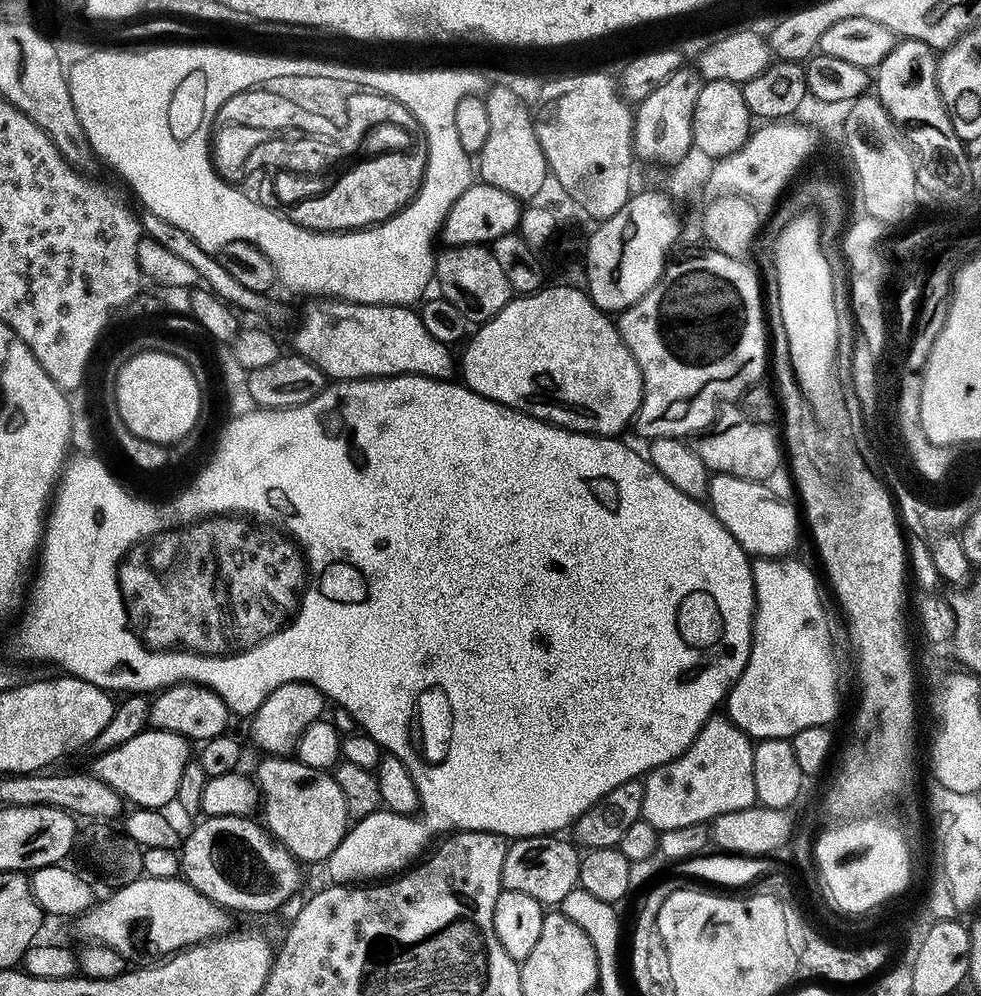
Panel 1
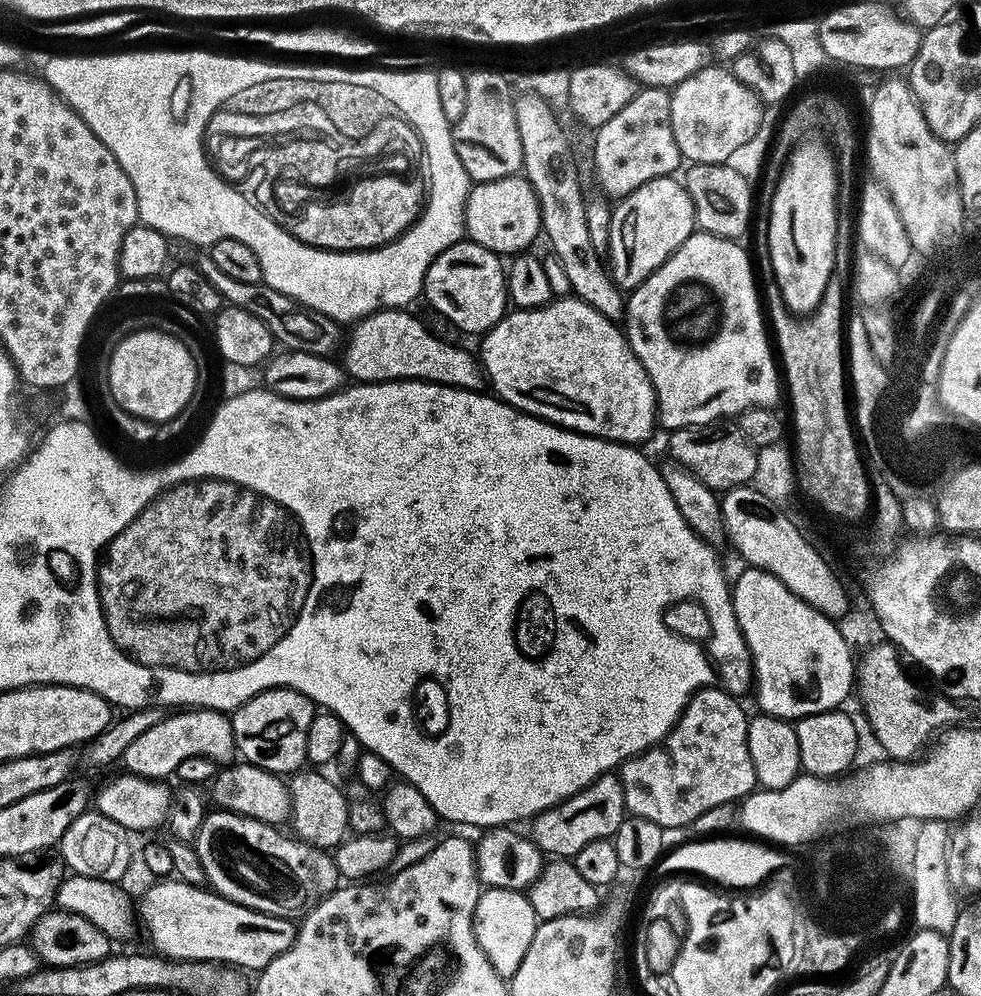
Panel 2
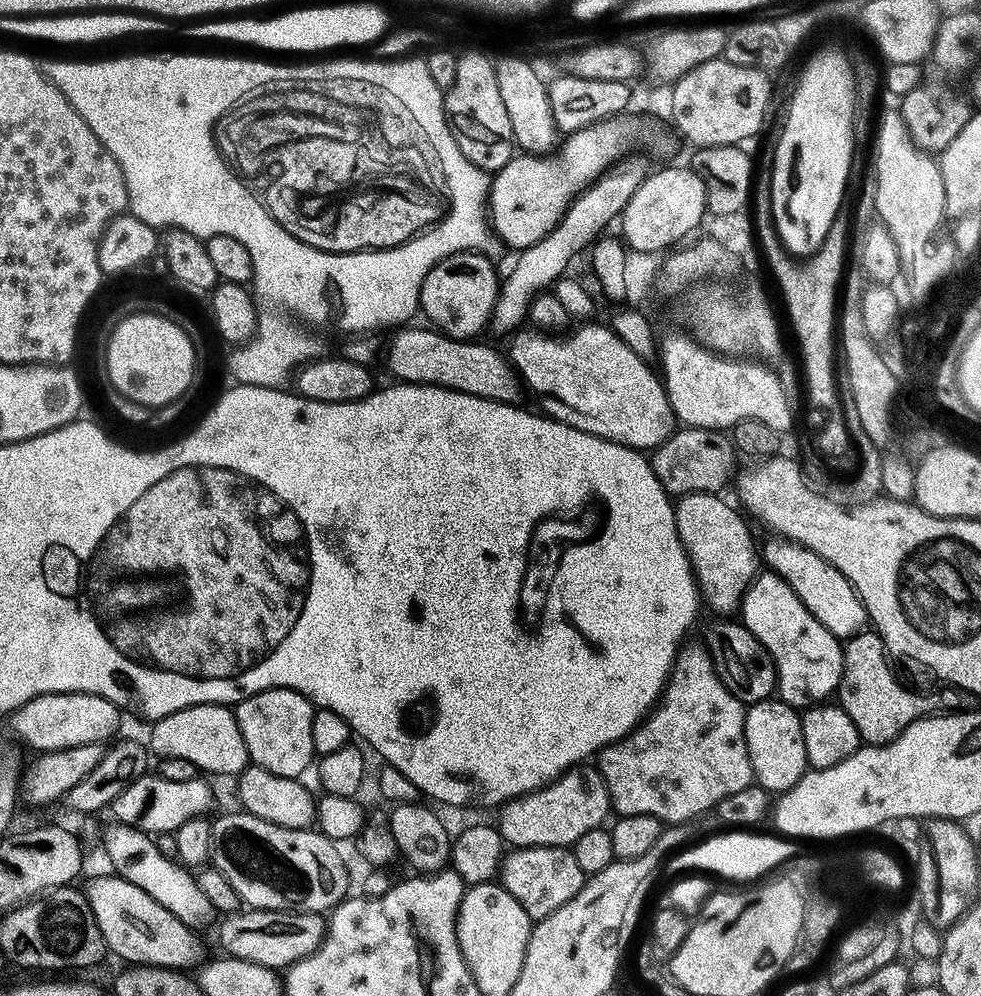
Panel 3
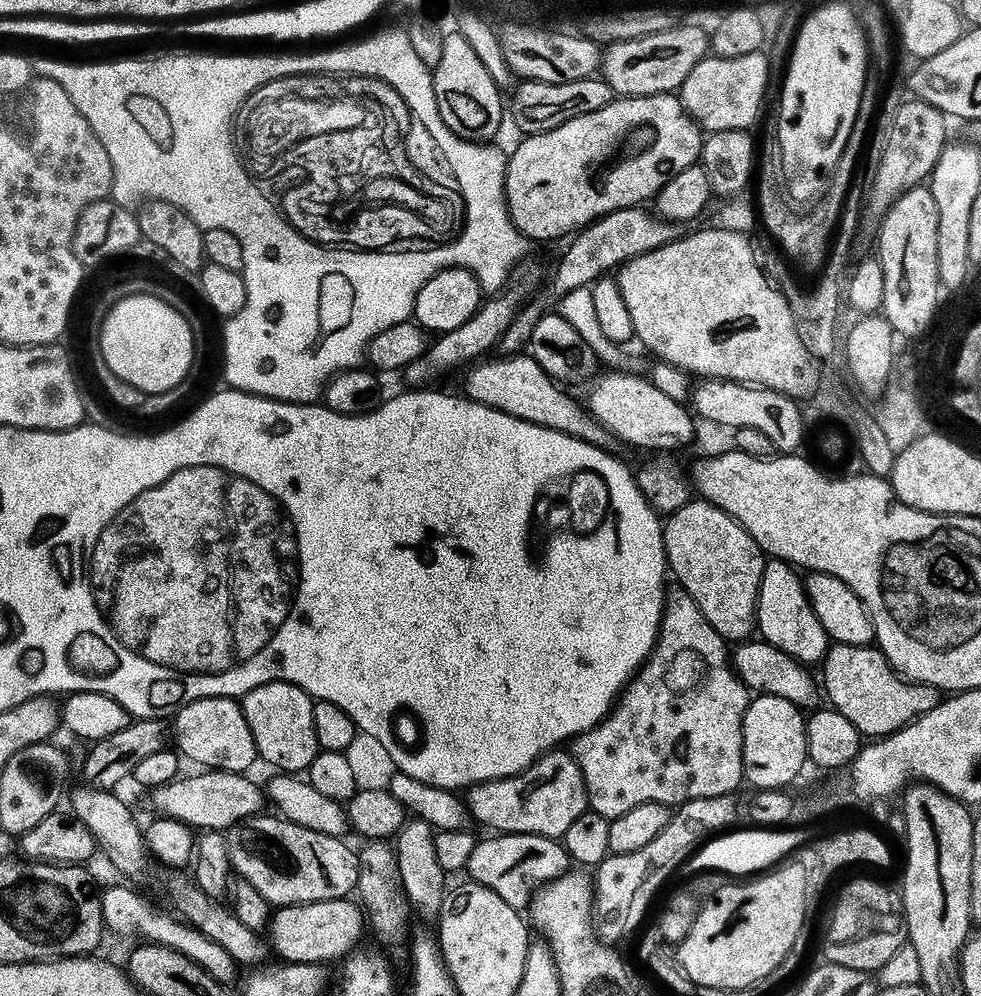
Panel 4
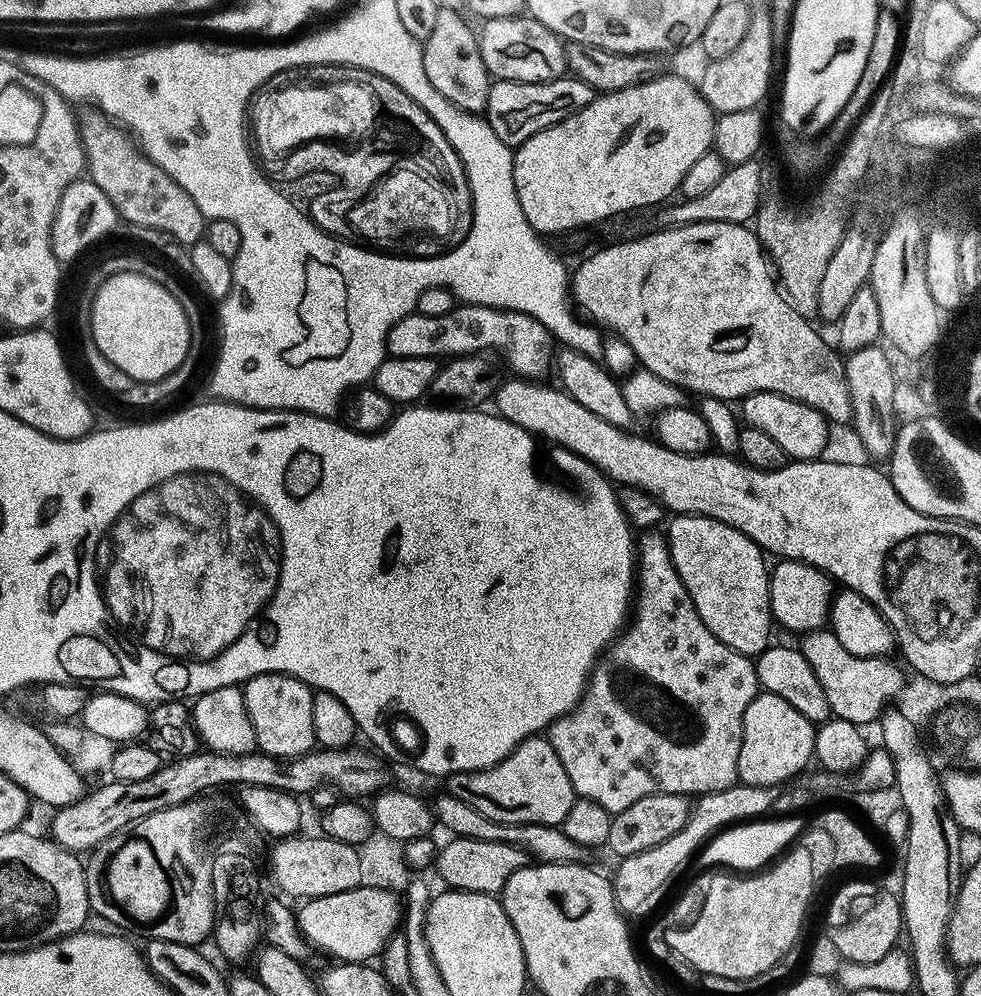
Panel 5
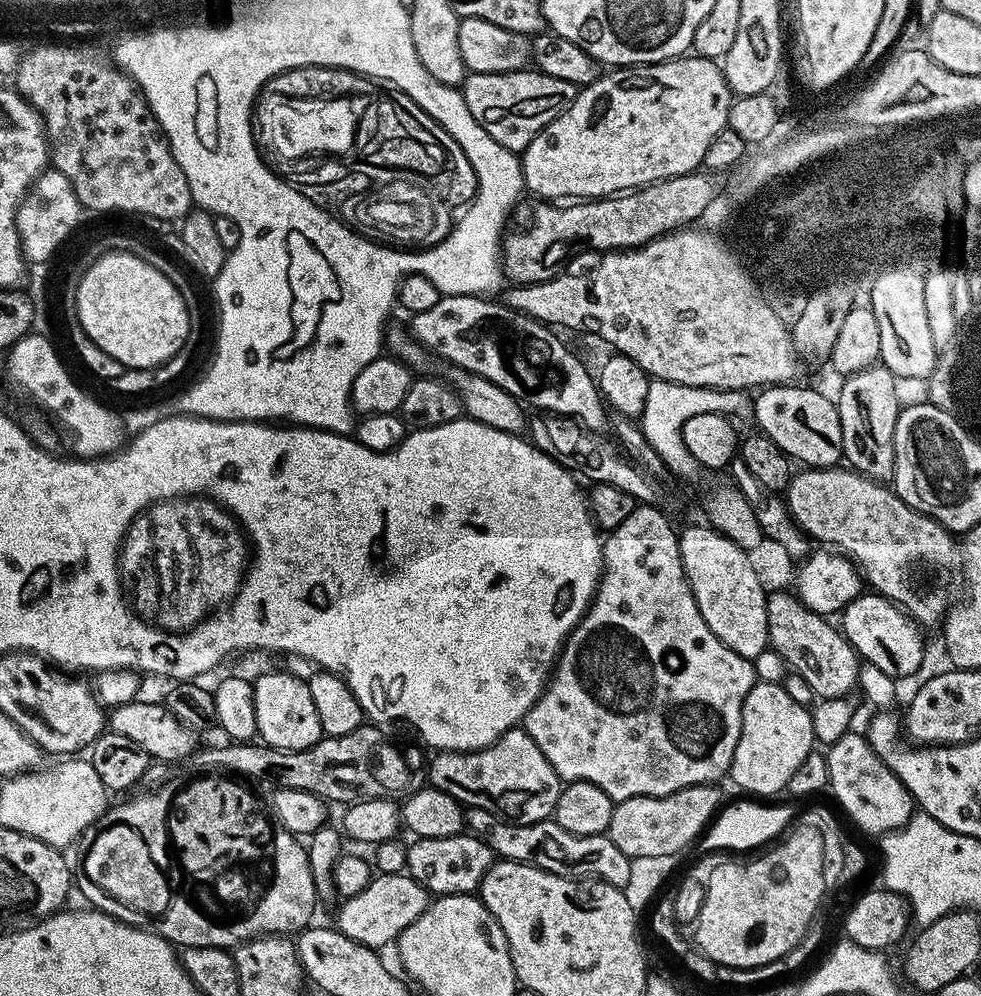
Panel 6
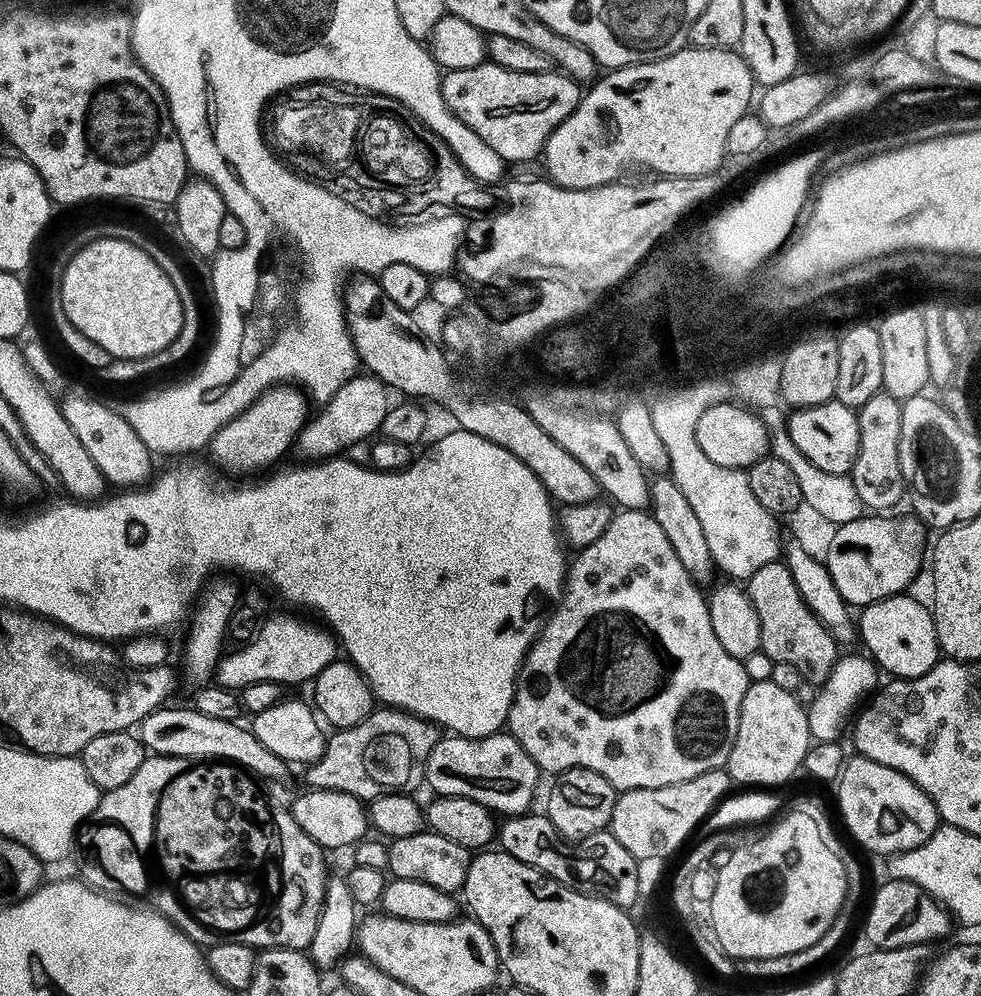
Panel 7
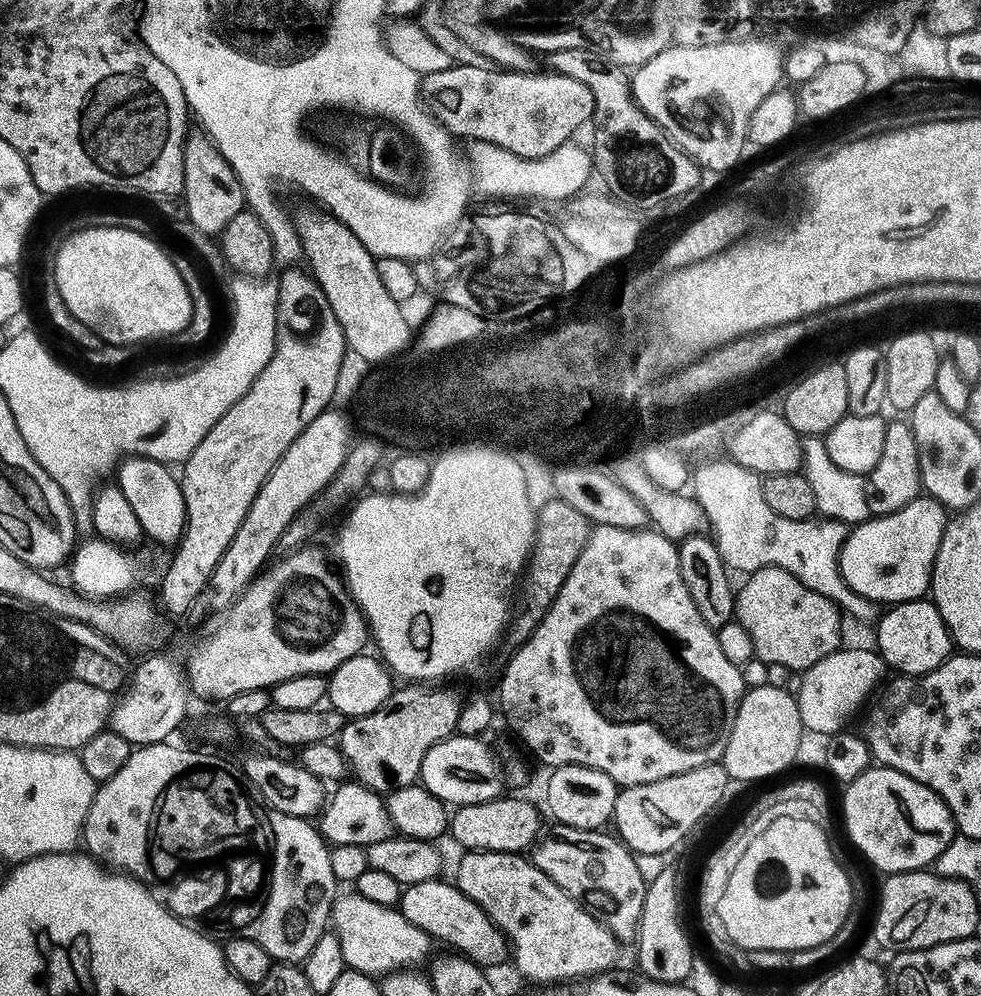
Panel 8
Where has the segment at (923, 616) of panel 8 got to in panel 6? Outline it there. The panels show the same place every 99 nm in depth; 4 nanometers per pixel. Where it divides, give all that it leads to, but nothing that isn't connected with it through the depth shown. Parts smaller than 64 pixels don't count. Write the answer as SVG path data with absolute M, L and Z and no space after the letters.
M861 594L842 609L842 631L861 661L873 663L886 674L912 676L924 664L924 640L915 620L898 604L879 594Z

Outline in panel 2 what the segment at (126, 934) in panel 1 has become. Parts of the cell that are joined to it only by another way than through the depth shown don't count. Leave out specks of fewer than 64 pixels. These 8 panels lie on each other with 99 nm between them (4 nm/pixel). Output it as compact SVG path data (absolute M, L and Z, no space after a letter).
M164 878L138 900L138 920L148 931L151 951L170 960L207 960L259 973L278 954L277 917L247 908L207 887L199 888L179 878Z

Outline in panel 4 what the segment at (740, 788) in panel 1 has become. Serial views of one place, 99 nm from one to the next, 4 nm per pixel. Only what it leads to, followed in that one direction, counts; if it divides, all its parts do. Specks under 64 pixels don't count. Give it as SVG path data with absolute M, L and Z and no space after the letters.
M683 590L669 595L664 601L664 617L660 619L660 633L656 636L656 644L652 653L641 666L640 671L624 685L624 691L620 693L617 701L612 706L612 711L604 717L600 723L595 724L590 730L580 733L571 741L570 751L572 757L578 762L582 770L582 778L586 782L588 791L589 809L602 814L607 820L618 818L618 814L626 814L626 810L634 810L634 806L642 806L642 802L658 802L669 806L679 806L690 802L694 798L714 798L715 796L727 796L735 793L736 787L744 780L744 755L742 754L742 718L748 709L750 690L736 675L735 668L730 663L729 645L706 622L706 614L698 610L694 598Z

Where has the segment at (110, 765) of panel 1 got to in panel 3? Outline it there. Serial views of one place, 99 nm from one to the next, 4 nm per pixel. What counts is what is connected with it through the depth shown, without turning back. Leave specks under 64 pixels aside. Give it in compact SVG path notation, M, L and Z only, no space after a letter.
M193 704L153 723L150 746L157 757L194 761L199 771L238 776L249 765L248 751L238 729L235 713L222 704Z

